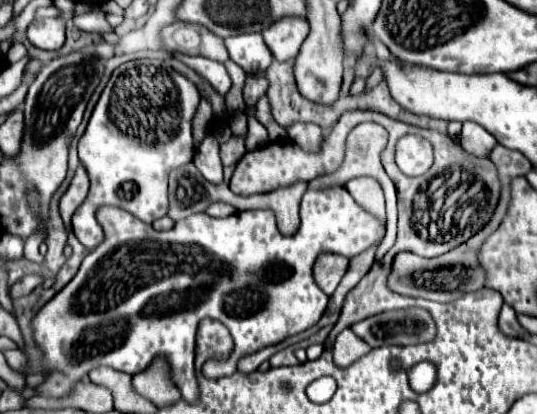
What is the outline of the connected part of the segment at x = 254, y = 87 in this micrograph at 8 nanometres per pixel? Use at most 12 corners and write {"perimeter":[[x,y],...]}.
{"perimeter":[[261,75],[247,77],[243,95],[249,109],[267,93],[269,81]]}

